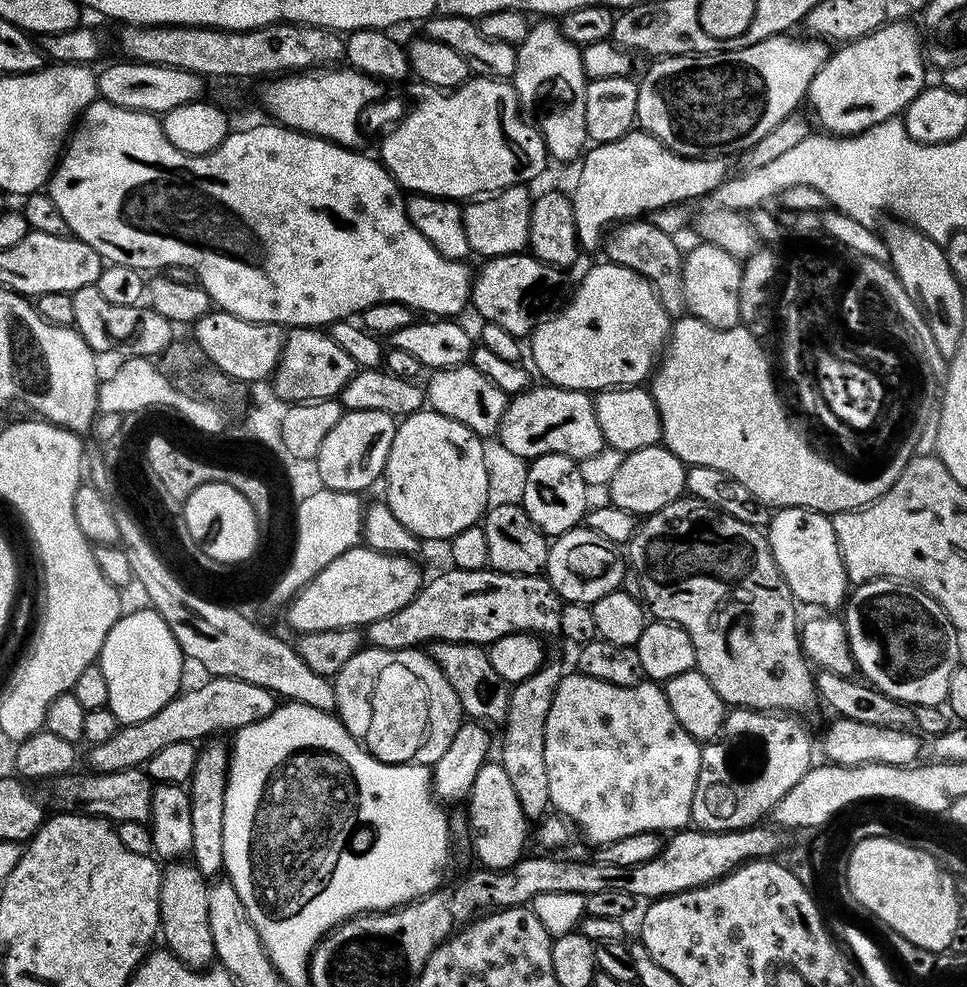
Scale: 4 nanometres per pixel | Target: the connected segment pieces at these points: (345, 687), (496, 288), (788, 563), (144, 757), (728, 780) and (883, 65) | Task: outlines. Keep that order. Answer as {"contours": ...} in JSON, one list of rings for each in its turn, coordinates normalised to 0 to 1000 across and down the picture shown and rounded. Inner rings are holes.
{"contours":[[[[384,655],[373,656],[370,663],[366,663],[366,667],[362,667],[362,671],[358,671],[358,675],[354,675],[352,682],[345,686],[347,694],[347,719],[346,724],[350,726],[356,739],[365,746],[367,750],[371,750],[377,758],[381,759],[387,768],[391,768],[400,774],[442,774],[444,776],[453,772],[453,768],[457,768],[457,764],[461,764],[461,756],[465,756],[469,744],[476,739],[478,733],[478,718],[474,711],[474,703],[469,703],[469,699],[465,699],[465,691],[461,691],[461,687],[446,667],[437,660],[430,657],[413,657],[412,659],[395,659]]],[[[545,254],[507,259],[497,267],[501,268],[494,274],[491,273],[488,282],[487,311],[492,311],[493,318],[497,320],[495,323],[499,327],[519,330],[519,334],[524,334],[526,338],[536,342],[545,341],[554,331],[560,318],[574,313],[584,303],[584,277],[574,267],[560,265]]],[[[808,515],[797,520],[792,542],[800,569],[826,611],[828,608],[831,612],[841,612],[844,618],[865,618],[874,611],[879,589],[862,533],[853,520],[837,515]]],[[[221,685],[212,690],[212,693],[207,693],[204,697],[191,696],[176,711],[172,711],[163,723],[142,734],[127,735],[118,744],[118,748],[94,755],[90,759],[92,779],[95,782],[121,782],[143,778],[152,775],[153,770],[163,764],[163,760],[177,756],[180,752],[211,752],[224,744],[232,744],[228,742],[243,743],[263,732],[271,732],[271,727],[279,727],[287,715],[287,706],[271,695],[233,685]]],[[[756,718],[749,726],[749,734],[745,739],[744,747],[729,753],[725,757],[722,782],[722,793],[718,800],[718,812],[715,813],[715,834],[728,843],[759,843],[767,839],[776,839],[783,836],[788,827],[793,828],[798,819],[816,802],[821,793],[827,791],[840,777],[840,750],[832,734],[819,723],[783,721],[782,718]]],[[[927,20],[923,24],[913,24],[908,30],[904,30],[900,34],[896,34],[891,39],[886,41],[878,41],[872,47],[859,54],[854,64],[846,71],[846,75],[838,83],[836,88],[836,95],[834,98],[835,104],[840,104],[840,109],[844,112],[844,122],[849,126],[851,133],[856,136],[884,136],[887,134],[893,134],[898,130],[903,130],[905,126],[911,126],[917,122],[930,119],[934,114],[935,110],[939,108],[939,105],[945,100],[949,94],[958,87],[958,81],[956,81],[956,65],[958,66],[958,57],[953,52],[953,36],[948,28],[943,25],[943,22],[939,20]]]]}

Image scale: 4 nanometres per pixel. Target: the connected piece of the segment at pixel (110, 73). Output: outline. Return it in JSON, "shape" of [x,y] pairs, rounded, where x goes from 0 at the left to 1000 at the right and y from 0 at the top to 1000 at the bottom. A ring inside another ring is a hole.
{"shape":[[[125,60],[125,65],[112,65],[108,70],[102,70],[99,79],[99,91],[102,100],[114,103],[118,107],[126,107],[130,111],[143,111],[169,116],[180,111],[180,107],[198,105],[212,95],[212,78],[196,71],[173,69],[162,65],[143,65],[139,61]]]}

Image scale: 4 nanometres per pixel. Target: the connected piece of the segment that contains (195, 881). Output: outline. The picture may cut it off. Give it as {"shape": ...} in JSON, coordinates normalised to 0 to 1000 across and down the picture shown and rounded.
{"shape":[[[178,873],[169,880],[165,890],[165,939],[173,964],[204,983],[220,976],[223,964],[221,950],[217,950],[217,906],[216,893],[198,873]]]}

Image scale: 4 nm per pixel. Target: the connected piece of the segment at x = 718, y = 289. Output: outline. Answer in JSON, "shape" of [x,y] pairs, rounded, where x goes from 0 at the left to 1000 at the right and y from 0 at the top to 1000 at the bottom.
{"shape":[[[720,245],[716,252],[710,252],[705,274],[705,294],[707,310],[715,319],[721,320],[739,332],[759,332],[766,327],[763,314],[763,294],[765,293],[766,264],[751,257],[737,247]]]}

